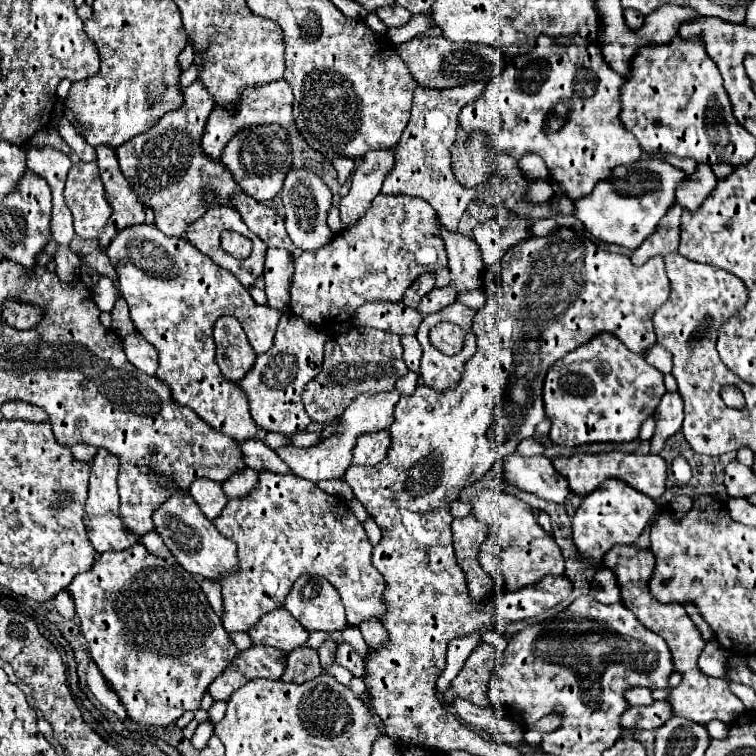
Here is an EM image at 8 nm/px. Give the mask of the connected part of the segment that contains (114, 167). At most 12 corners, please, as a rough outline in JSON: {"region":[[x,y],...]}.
{"region":[[97,149],[107,203],[113,209],[99,249],[127,225],[143,223],[137,199],[115,161],[115,149]]}

